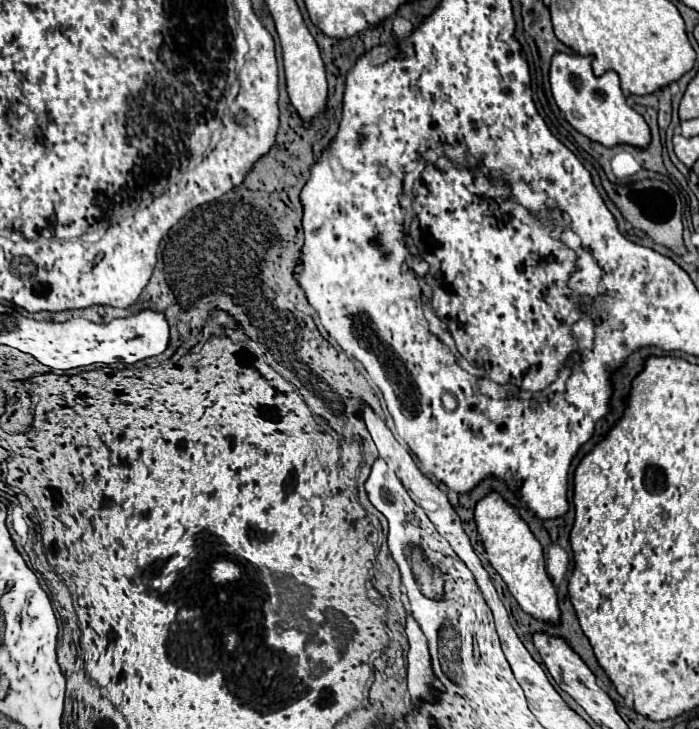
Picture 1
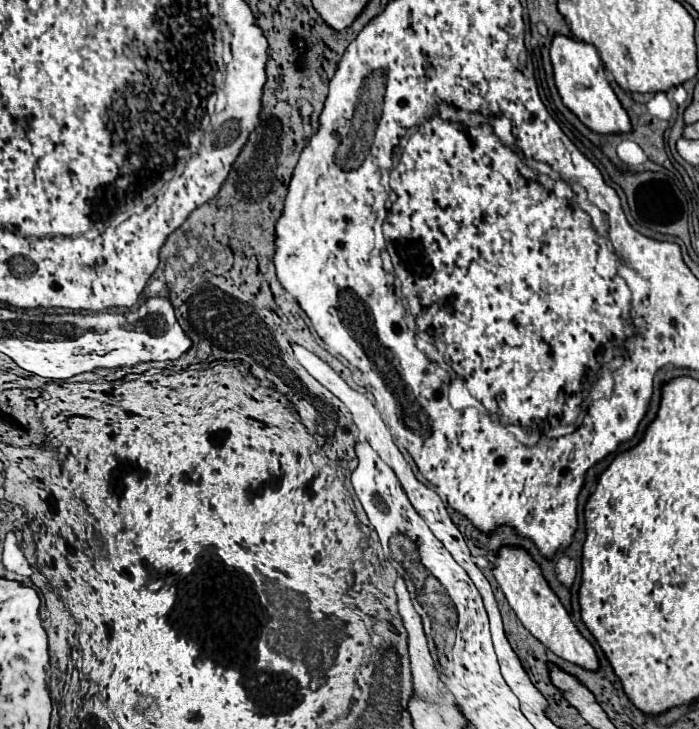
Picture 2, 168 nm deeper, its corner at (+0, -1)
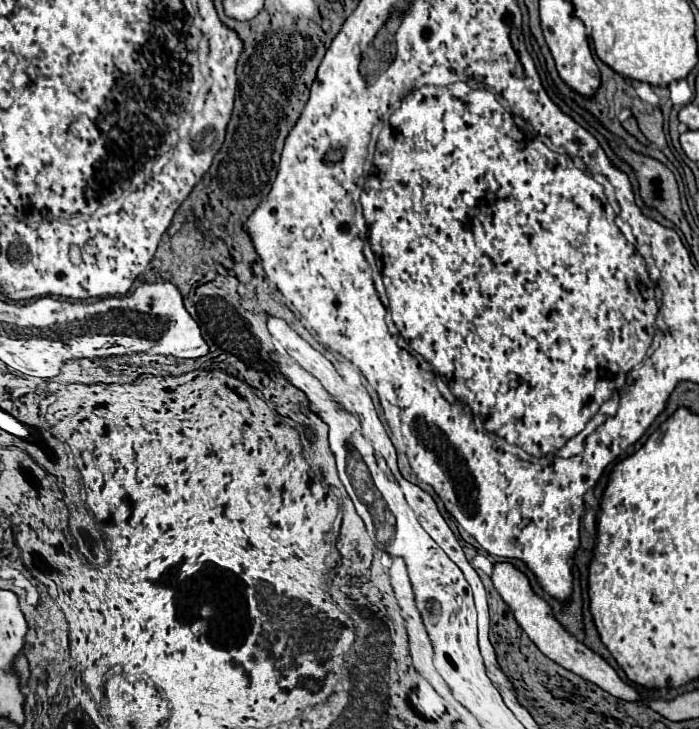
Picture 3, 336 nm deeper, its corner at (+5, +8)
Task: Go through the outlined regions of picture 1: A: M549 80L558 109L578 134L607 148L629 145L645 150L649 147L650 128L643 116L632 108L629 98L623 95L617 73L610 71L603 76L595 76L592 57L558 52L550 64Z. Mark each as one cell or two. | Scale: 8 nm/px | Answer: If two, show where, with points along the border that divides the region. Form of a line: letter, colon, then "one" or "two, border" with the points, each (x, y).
A: one

